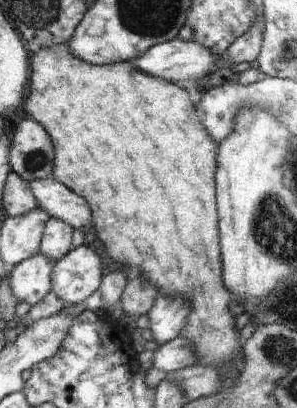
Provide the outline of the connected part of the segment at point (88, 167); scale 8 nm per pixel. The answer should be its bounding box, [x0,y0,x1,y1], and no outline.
[23,44,244,391]

